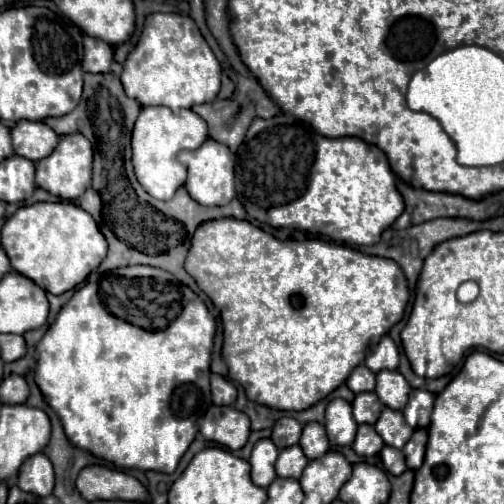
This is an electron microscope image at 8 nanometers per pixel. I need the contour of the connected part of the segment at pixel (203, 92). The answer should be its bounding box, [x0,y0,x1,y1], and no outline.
[121,13,221,113]

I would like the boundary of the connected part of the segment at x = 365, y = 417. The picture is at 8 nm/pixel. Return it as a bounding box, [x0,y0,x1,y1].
[353,391,383,423]

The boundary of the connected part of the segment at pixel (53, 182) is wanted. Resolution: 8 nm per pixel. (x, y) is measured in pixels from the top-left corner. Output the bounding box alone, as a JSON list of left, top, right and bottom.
[35,133,93,201]

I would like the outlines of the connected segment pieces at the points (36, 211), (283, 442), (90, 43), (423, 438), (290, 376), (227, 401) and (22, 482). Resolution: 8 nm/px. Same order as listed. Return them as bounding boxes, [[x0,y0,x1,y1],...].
[[1,201,107,295],[273,417,303,449],[81,37,113,73],[403,429,427,471],[185,217,409,411],[211,375,237,405],[17,453,55,497]]

